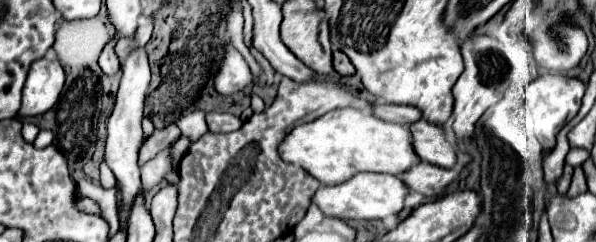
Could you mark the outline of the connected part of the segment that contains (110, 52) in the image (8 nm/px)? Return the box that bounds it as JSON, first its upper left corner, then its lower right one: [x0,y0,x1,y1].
[100,38,120,76]

